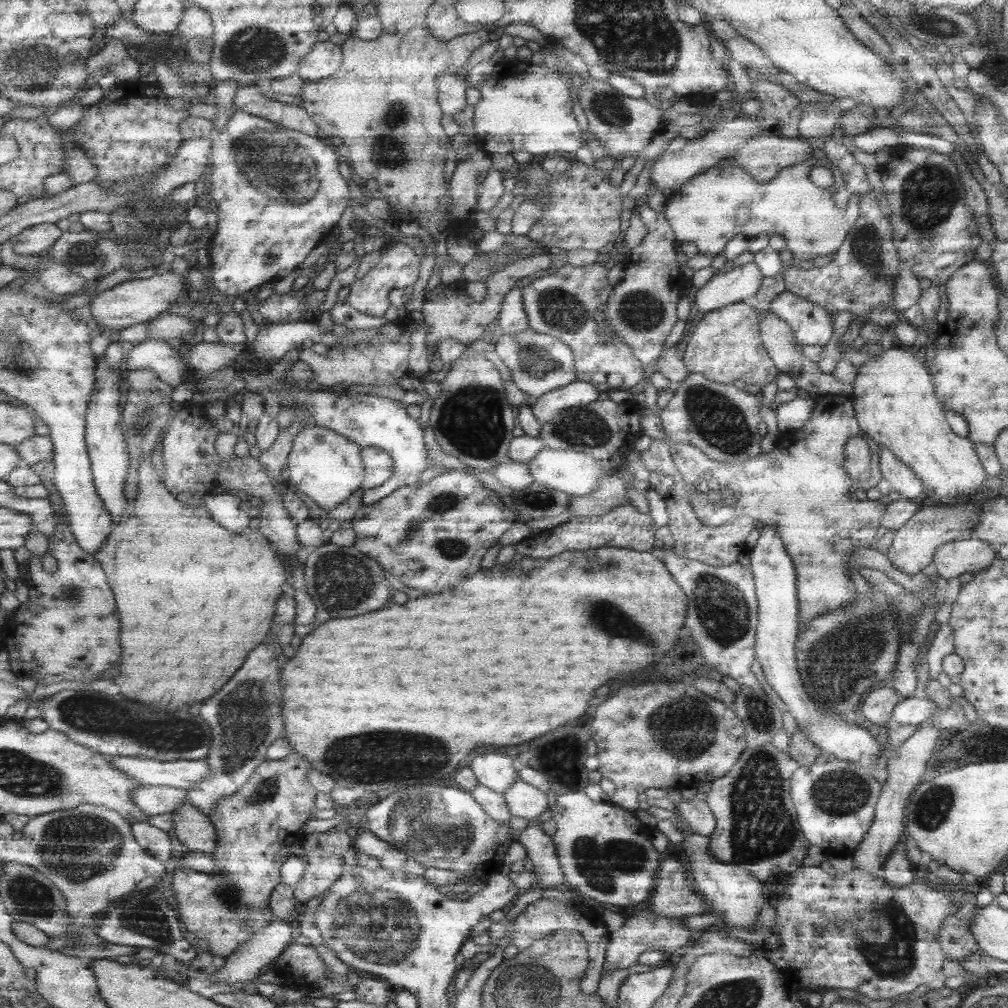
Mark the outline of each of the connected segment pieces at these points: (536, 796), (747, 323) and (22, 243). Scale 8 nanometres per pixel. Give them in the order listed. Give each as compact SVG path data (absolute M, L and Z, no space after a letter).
M520 780L515 781L504 795L510 814L517 819L537 819L537 816L548 808L546 793Z
M742 302L726 304L705 313L687 338L682 359L688 374L701 374L717 384L739 380L746 385L763 387L774 381L777 370L756 336L755 309Z
M58 223L38 224L9 240L17 254L39 257L57 243L63 231Z

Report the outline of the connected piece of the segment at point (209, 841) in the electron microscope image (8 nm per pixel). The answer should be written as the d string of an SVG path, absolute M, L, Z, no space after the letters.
M184 802L181 808L172 812L175 836L182 851L201 852L212 855L218 847L218 830L210 819L191 802Z

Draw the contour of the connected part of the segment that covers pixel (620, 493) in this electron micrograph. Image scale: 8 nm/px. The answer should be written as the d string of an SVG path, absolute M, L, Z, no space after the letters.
M615 474L602 476L596 489L585 496L571 496L568 506L571 516L599 516L617 506L628 504L624 481Z

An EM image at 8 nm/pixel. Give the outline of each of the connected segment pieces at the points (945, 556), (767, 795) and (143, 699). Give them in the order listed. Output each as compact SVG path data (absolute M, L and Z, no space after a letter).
M969 537L938 546L931 566L937 577L947 580L963 573L979 573L987 569L996 557L994 548L988 542Z
M766 742L753 748L746 746L723 776L711 780L704 801L713 815L715 826L708 836L707 850L717 863L725 866L737 865L762 882L769 876L775 876L775 872L790 873L802 867L803 857L810 844L800 831L789 794L790 776L797 767L798 764L787 754Z
M150 456L142 460L140 464L140 479L138 488L138 497L130 513L117 523L111 534L108 536L107 543L99 548L94 557L103 565L104 572L109 578L109 584L113 584L113 592L117 592L117 604L119 604L119 616L121 616L121 646L123 646L123 658L121 658L121 666L117 666L119 676L115 678L115 684L119 686L119 692L131 700L137 700L141 704L147 704L151 708L157 710L165 710L165 712L177 712L177 710L185 710L189 706L201 704L209 698L213 698L217 692L223 690L223 686L231 680L231 676L243 666L243 662L247 660L249 652L255 650L259 644L263 644L263 640L269 636L271 626L276 619L276 606L281 596L285 594L283 590L287 590L285 582L287 582L287 566L283 564L283 560L279 560L277 548L265 538L265 535L255 530L246 530L241 536L235 536L236 532L229 532L223 526L219 526L211 516L207 505L199 508L189 508L189 504L181 504L179 497L172 493L165 483L159 482L159 474L151 464Z

